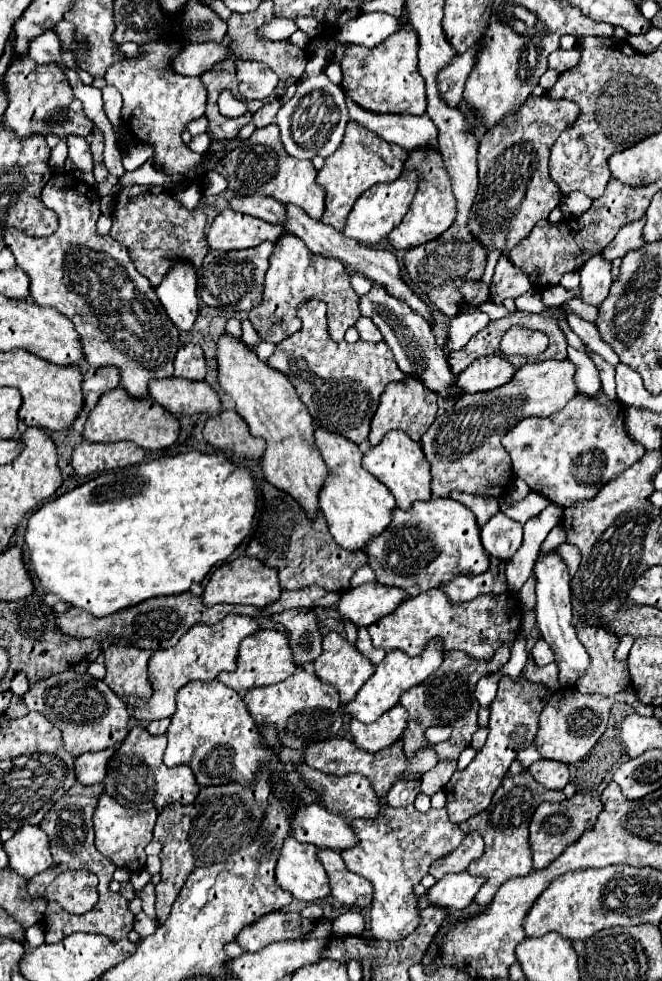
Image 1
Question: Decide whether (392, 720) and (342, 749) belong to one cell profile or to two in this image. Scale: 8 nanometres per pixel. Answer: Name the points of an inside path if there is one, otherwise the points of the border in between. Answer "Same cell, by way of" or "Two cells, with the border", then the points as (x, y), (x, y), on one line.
Two cells, with the border (352, 739), (357, 747), (363, 748), (365, 751), (377, 752), (392, 745), (397, 739), (402, 738)

